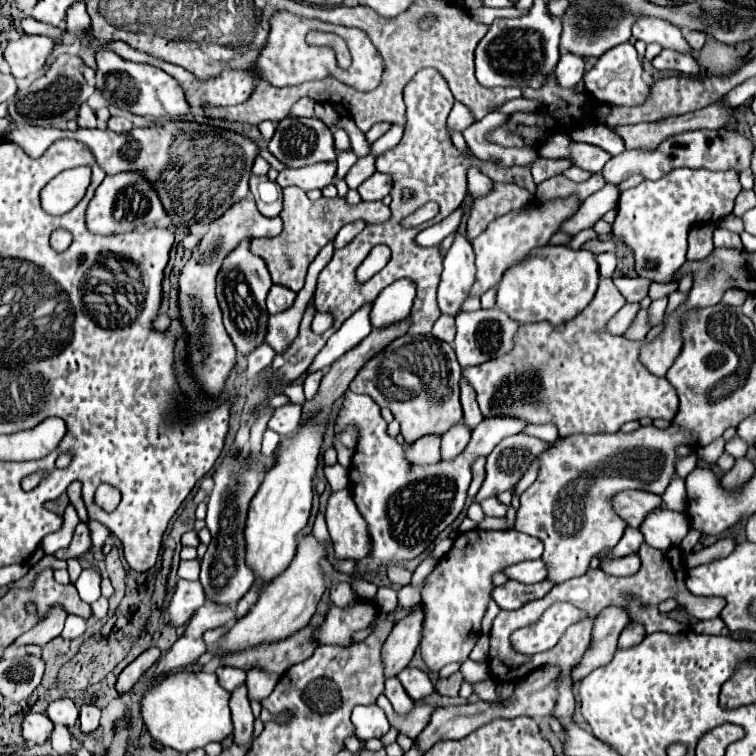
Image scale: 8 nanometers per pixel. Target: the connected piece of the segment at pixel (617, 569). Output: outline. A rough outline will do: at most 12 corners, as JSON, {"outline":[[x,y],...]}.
{"outline":[[639,555],[603,561],[609,575],[635,575],[641,567]]}

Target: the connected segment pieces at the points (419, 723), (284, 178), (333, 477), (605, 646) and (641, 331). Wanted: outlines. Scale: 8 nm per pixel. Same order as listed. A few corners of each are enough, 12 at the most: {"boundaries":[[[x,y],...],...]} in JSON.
{"boundaries":[[[383,693],[377,705],[399,733],[417,739],[427,727],[435,707],[418,703],[410,713],[393,713]],[[315,163],[283,169],[281,187],[323,189],[333,181],[337,163]],[[325,467],[325,477],[333,491],[349,485],[347,469]],[[607,607],[595,617],[591,643],[573,683],[607,665],[617,649],[617,637],[629,613]],[[641,309],[625,333],[627,339],[641,339],[651,329],[649,309]]]}

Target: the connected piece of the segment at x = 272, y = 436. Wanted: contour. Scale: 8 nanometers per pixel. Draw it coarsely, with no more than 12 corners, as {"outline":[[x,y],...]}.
{"outline":[[267,429],[263,433],[261,455],[271,457],[281,437]]}

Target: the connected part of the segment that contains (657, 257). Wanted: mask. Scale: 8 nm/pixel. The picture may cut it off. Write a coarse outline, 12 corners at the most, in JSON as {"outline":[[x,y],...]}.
{"outline":[[673,169],[621,193],[613,235],[669,283],[691,225],[733,211],[739,173]]}

